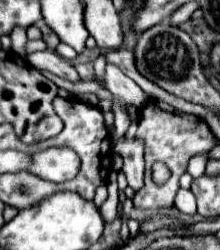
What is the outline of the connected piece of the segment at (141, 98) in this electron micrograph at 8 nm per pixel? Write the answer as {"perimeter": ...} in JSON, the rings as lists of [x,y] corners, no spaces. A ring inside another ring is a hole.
{"perimeter":[[[107,65],[105,71],[105,85],[109,93],[113,95],[113,117],[115,117],[115,129],[113,129],[113,139],[123,135],[129,127],[129,113],[127,109],[133,105],[137,109],[145,107],[149,97],[131,81],[117,65]]]}

